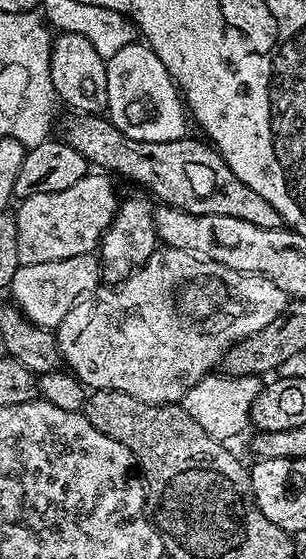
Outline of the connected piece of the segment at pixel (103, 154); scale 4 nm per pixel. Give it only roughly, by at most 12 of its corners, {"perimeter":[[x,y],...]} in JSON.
{"perimeter":[[77,112],[63,140],[158,203],[282,229],[208,141],[131,140]]}

